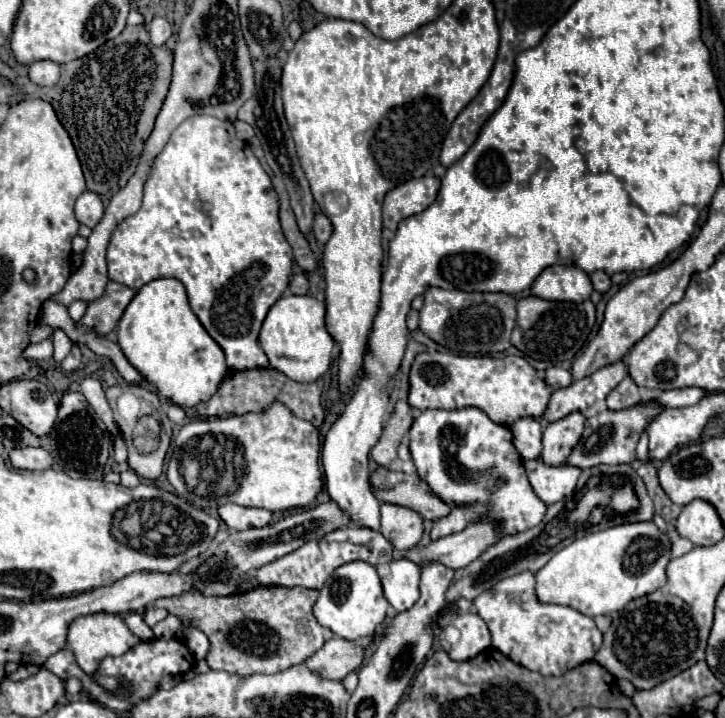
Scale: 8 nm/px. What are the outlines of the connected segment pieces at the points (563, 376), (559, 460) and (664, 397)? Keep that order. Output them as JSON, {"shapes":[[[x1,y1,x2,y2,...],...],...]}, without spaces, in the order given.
{"shapes":[[[547,368,545,370,545,384,551,388,551,390,559,390,559,388,565,388,565,386,571,386,573,384,573,378,571,378,571,372,569,370,563,370,563,368]],[[577,410,557,422,551,422,543,430,541,460,553,466,565,464,565,458,569,456,571,448,579,442,583,434,583,422,585,422,585,416,583,412,577,412]],[[679,388,679,390,663,390,657,398,653,398,651,402,655,402,657,406,663,408,681,408,681,406,693,406,697,404,707,392,701,388]]]}

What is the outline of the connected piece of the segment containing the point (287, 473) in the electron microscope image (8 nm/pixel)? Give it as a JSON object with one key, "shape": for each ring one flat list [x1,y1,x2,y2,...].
{"shape":[[271,402,263,412,205,418,185,424,175,436,173,456,167,464,167,480,181,498,197,508,217,508,227,502,265,508,271,512,305,508,325,488,325,480,319,470,319,450,321,446,317,428,311,422,297,418,283,402]]}

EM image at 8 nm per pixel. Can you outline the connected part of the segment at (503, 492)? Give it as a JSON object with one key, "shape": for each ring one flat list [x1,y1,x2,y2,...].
{"shape":[[461,408,461,410,423,410,411,430,409,430,409,448,417,468,417,474,431,486,431,490,449,504,475,504,483,502,489,506,487,516,499,522,501,534,515,534,527,528,537,526,547,506,533,492,527,474,523,472,521,456,513,446,511,430,495,424,483,410,479,408]]}

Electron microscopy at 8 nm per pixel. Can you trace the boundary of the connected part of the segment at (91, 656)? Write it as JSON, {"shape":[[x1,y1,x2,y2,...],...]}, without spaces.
{"shape":[[97,612,95,616,75,618,69,626,69,636,67,636,67,646,73,650,73,654,77,658,77,664,89,674,95,672,95,668,99,666,99,662,105,656,121,656,123,652,127,652,129,648,133,648,139,642,141,640,125,626,121,616,107,614,107,612]]}

